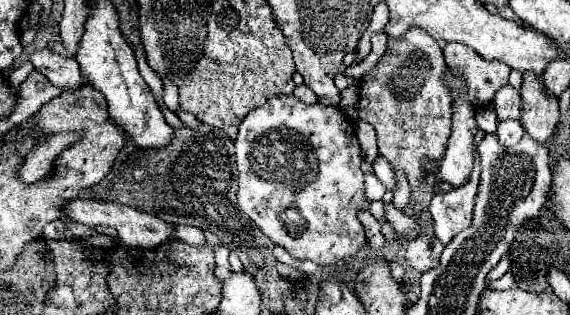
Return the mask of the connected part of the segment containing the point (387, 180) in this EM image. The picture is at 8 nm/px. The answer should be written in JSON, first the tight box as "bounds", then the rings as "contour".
{"bounds":[373,161,396,190],"contour":[[[374,161],[373,169],[376,176],[384,183],[385,187],[392,190],[396,187],[396,180],[394,179],[394,173],[392,168],[381,168],[381,162],[385,161]]]}

